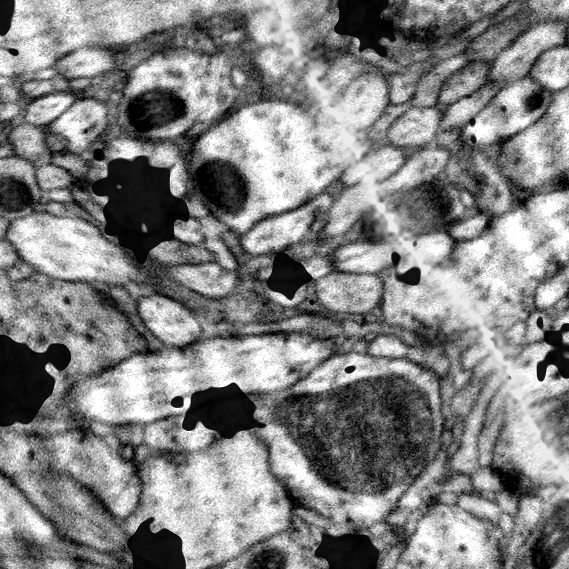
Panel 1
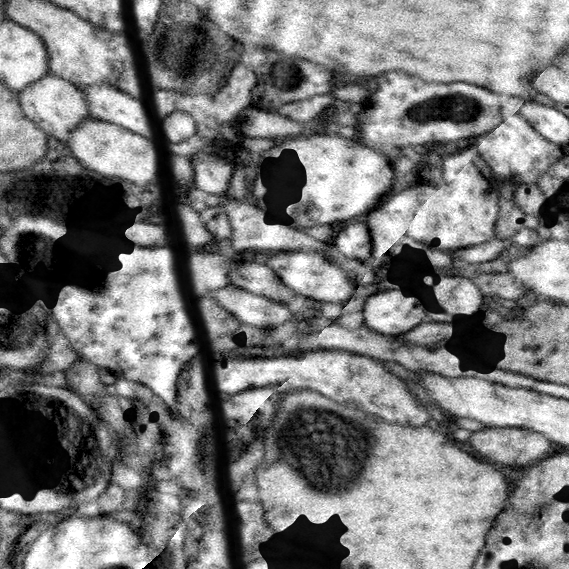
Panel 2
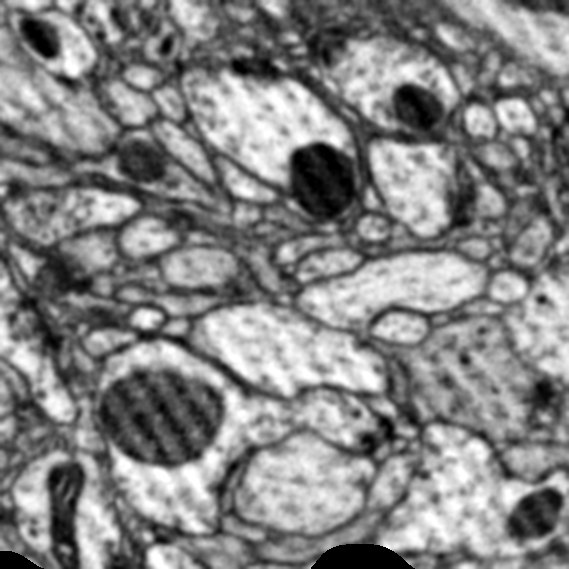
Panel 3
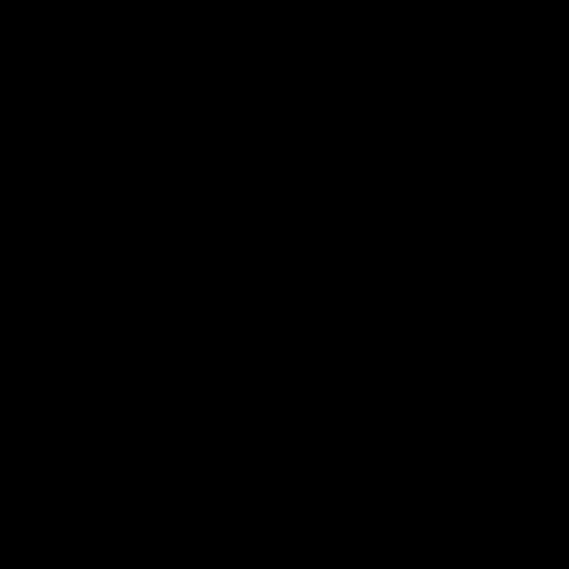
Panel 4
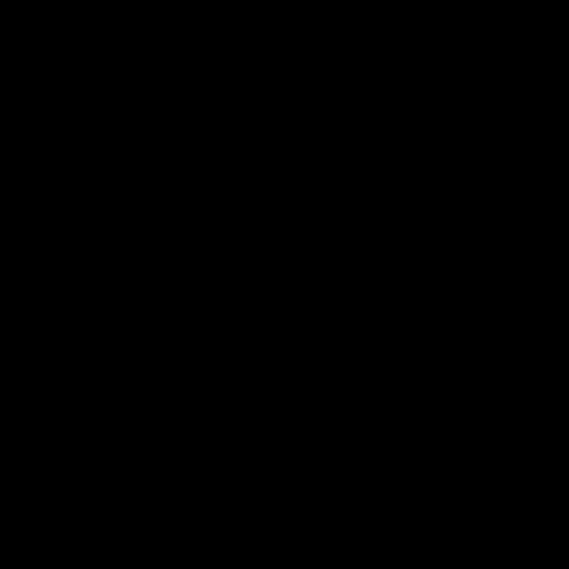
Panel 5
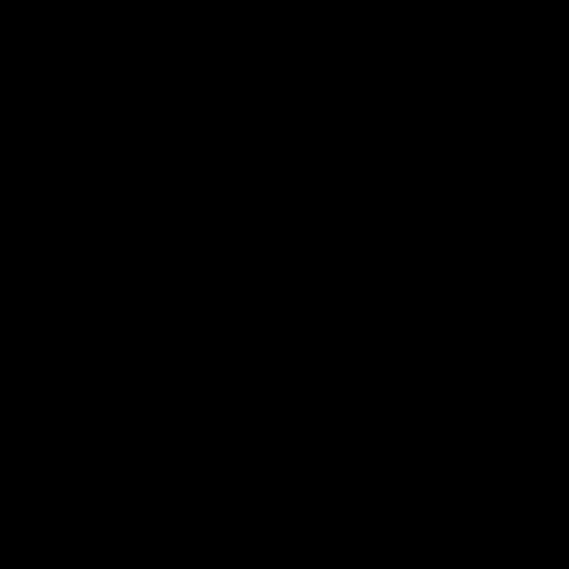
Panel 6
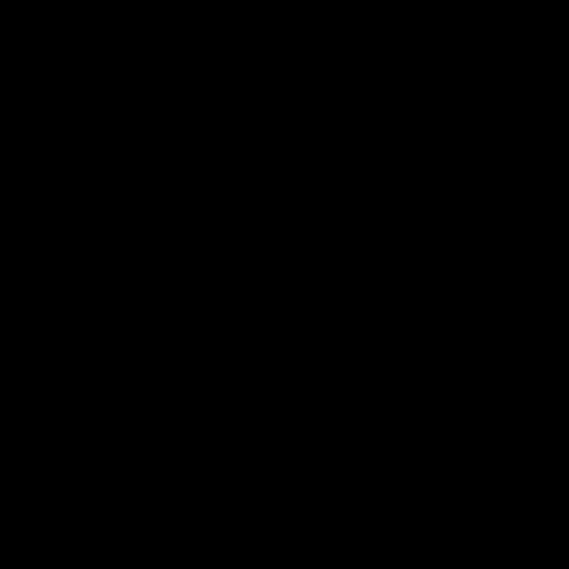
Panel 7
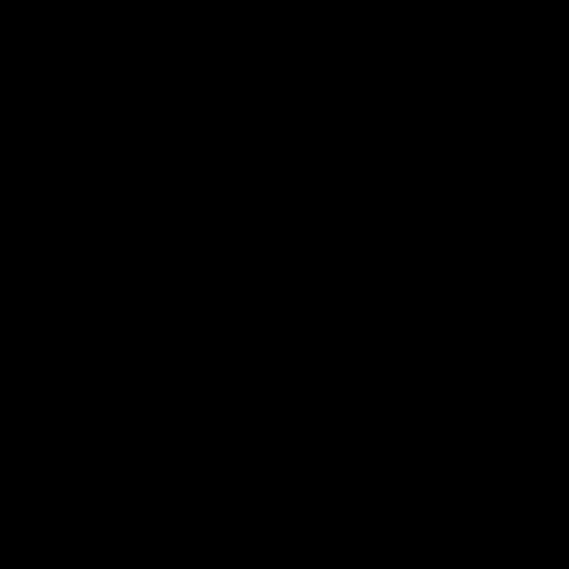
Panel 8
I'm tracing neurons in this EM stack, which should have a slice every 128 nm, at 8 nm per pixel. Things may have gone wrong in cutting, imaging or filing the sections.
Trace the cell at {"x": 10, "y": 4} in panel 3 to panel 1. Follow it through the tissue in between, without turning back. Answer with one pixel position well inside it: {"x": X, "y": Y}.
{"x": 558, "y": 68}

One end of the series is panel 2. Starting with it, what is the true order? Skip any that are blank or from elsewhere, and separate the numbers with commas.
2, 1, 3

